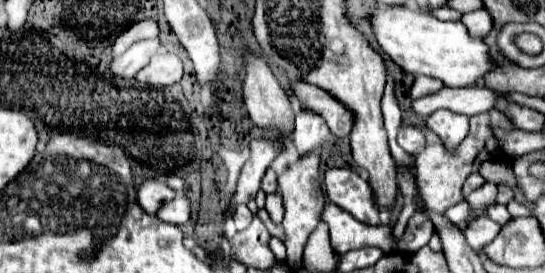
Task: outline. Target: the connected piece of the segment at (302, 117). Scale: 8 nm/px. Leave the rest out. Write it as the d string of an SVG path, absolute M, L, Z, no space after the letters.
M306 109L296 111L296 125L292 133L294 147L300 155L308 151L318 151L324 139L328 137L328 125L318 117L318 113L306 113Z

